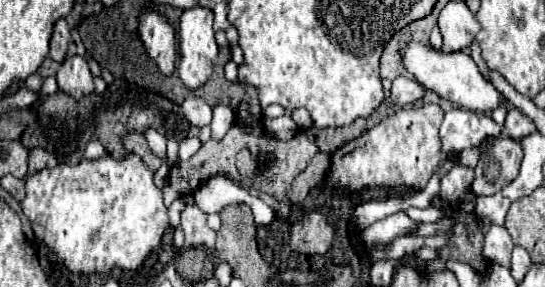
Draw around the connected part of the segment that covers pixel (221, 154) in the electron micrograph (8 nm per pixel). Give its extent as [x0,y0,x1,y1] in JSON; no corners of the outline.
[163,125,267,206]

